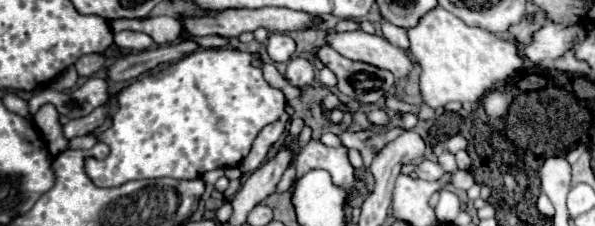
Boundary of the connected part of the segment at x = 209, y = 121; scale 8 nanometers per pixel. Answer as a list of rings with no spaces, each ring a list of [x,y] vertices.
[[[198,49],[196,53],[186,55],[184,59],[180,59],[178,63],[172,63],[168,69],[156,73],[156,75],[144,75],[140,79],[136,79],[134,83],[130,83],[126,89],[122,89],[118,93],[118,111],[112,119],[112,127],[98,133],[98,139],[104,141],[110,147],[110,155],[104,161],[96,161],[96,159],[88,159],[86,161],[86,173],[88,177],[94,181],[94,185],[98,187],[118,187],[122,183],[134,181],[134,179],[158,179],[158,177],[174,177],[174,179],[194,179],[194,177],[202,177],[206,171],[212,171],[216,167],[232,167],[238,165],[250,151],[254,137],[258,135],[258,131],[272,123],[278,121],[280,113],[284,113],[286,107],[286,99],[284,93],[280,89],[274,89],[264,77],[262,77],[262,69],[252,65],[254,55],[246,53],[246,51],[238,51],[238,49]]]

